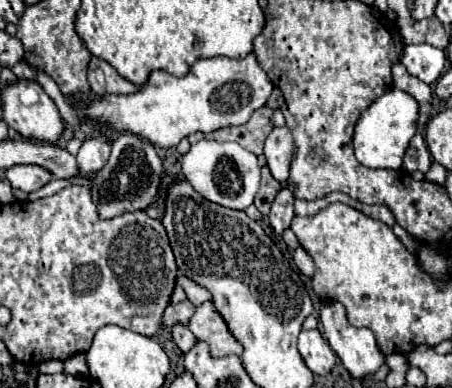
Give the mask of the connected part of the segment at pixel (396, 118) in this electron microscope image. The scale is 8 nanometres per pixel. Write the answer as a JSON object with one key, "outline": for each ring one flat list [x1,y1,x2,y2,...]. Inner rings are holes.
{"outline":[[389,89,385,95,381,95,369,105,369,109,359,117,355,125,353,145,357,161,369,169,399,169,403,155,409,147,409,141,417,133,417,125,419,125,417,99,401,89]]}

